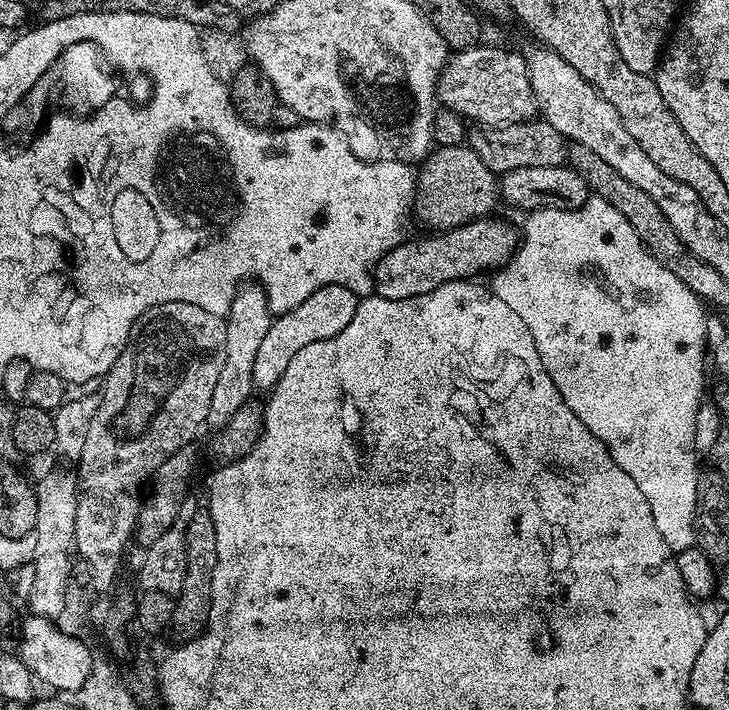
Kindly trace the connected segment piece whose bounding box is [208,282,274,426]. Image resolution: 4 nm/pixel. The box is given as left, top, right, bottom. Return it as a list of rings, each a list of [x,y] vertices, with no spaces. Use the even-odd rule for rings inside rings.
[[[245,282],[236,290],[236,296],[228,308],[226,326],[226,362],[218,382],[214,386],[214,398],[210,398],[208,424],[223,426],[234,418],[236,411],[253,399],[254,387],[252,375],[254,362],[257,361],[258,346],[262,343],[274,319],[274,313],[268,306],[268,296],[263,288],[255,282]]]

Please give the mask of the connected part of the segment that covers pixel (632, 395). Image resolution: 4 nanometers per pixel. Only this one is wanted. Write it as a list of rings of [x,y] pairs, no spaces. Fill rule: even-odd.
[[[593,195],[588,203],[583,204],[581,208],[540,208],[537,212],[527,213],[525,220],[528,221],[525,222],[524,228],[522,224],[520,247],[517,248],[512,259],[503,268],[491,273],[490,279],[492,281],[490,281],[490,287],[493,294],[498,298],[502,298],[502,302],[506,302],[506,306],[510,306],[510,310],[514,310],[518,314],[518,318],[522,318],[522,322],[526,322],[526,330],[530,330],[530,334],[534,338],[534,346],[538,346],[538,354],[542,358],[542,366],[546,366],[546,374],[550,374],[554,386],[558,386],[558,392],[562,394],[562,398],[570,406],[570,410],[574,410],[574,414],[578,414],[578,418],[582,418],[582,422],[590,430],[590,434],[597,436],[607,446],[610,454],[614,458],[614,462],[618,462],[618,466],[622,466],[622,470],[626,470],[626,474],[630,474],[630,478],[634,478],[634,486],[638,486],[638,490],[642,490],[642,494],[646,494],[646,502],[650,502],[650,510],[654,514],[654,522],[658,526],[658,534],[662,534],[662,538],[666,542],[668,549],[675,554],[693,547],[697,543],[695,524],[695,487],[698,486],[698,467],[696,468],[696,456],[698,457],[696,446],[696,415],[703,399],[701,396],[702,384],[704,382],[704,360],[706,364],[706,349],[709,347],[708,320],[704,317],[704,311],[706,311],[705,305],[681,280],[674,278],[674,274],[670,274],[670,270],[666,270],[666,266],[662,266],[662,262],[658,262],[649,254],[648,248],[638,238],[634,226],[630,226],[630,222],[618,210],[614,210],[614,206],[610,206],[610,202],[606,202],[600,196]]]

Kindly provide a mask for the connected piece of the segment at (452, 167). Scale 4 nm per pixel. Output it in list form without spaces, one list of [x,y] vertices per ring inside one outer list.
[[[464,144],[437,147],[419,165],[414,212],[432,227],[429,229],[460,228],[472,220],[483,220],[491,217],[500,203],[497,173],[488,169],[473,148]]]

